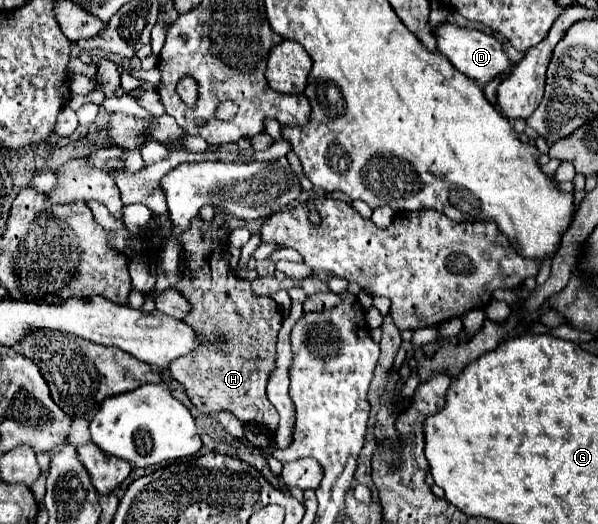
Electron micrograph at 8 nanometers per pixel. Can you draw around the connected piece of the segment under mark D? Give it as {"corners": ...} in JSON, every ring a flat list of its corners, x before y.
{"corners":[[442,22,440,26,436,26,436,42,438,42,438,52,444,54,458,72,466,74,468,78,476,80,478,84,486,84,492,78,496,78,498,74,508,74,512,70,512,62,504,54,502,44,494,36,490,36,482,30,460,28,456,24]]}

